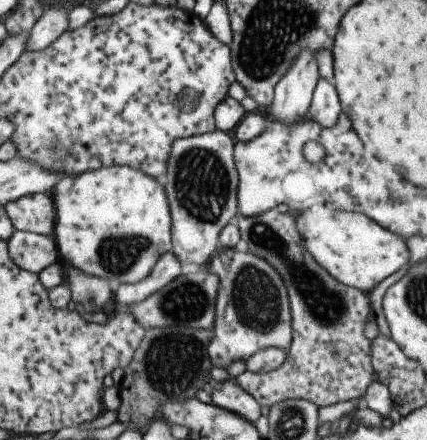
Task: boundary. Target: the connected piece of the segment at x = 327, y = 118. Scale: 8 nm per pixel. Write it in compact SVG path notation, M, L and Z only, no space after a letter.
M319 77L311 95L307 117L318 125L329 128L334 125L340 112L340 102L333 82L330 83L326 78Z

